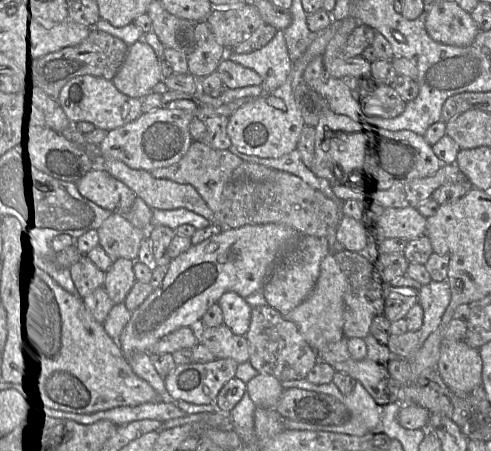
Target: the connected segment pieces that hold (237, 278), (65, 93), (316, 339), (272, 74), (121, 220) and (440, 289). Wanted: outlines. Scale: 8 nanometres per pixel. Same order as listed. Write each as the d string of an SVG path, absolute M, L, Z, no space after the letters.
M277 224L223 229L170 260L160 285L133 312L117 340L123 354L148 353L164 336L182 327L197 328L205 312L226 292L236 292L252 306L267 305L262 289L281 255L293 246L299 234Z
M92 75L70 79L59 90L57 102L72 123L85 121L106 131L133 122L146 113L143 111L143 104L139 98L131 98L121 93L112 81Z
M328 254L320 263L319 276L310 295L296 308L283 315L293 322L309 346L316 351L326 344L341 341L343 333L345 277L333 254Z
M276 31L272 40L258 50L236 53L228 49L225 58L256 72L263 80L265 91L273 91L286 83L293 70L282 31Z
M112 212L97 230L99 245L115 261L125 258L138 260L142 240L147 232L133 226L125 215Z
M434 281L423 285L417 294L418 302L423 308L424 319L420 328L420 348L426 339L440 325L442 317L451 299L449 284L447 281Z

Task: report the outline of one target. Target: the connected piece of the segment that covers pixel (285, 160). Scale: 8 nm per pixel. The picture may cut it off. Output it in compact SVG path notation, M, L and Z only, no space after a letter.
M231 147L229 151L235 156L245 160L299 177L310 187L322 192L327 198L333 201L339 201L332 193L329 183L324 179L318 178L303 164L299 152L296 149L280 158L259 158L256 156L249 156L238 152L234 147Z

